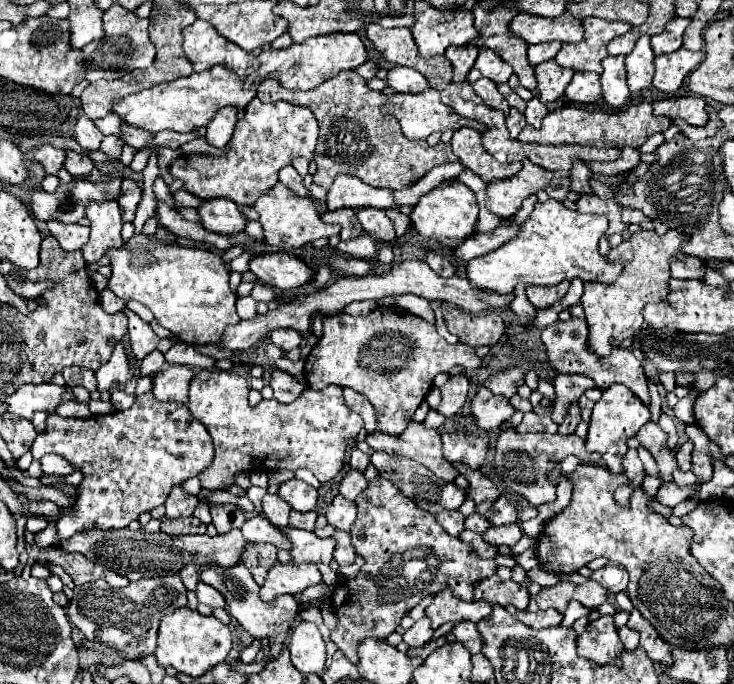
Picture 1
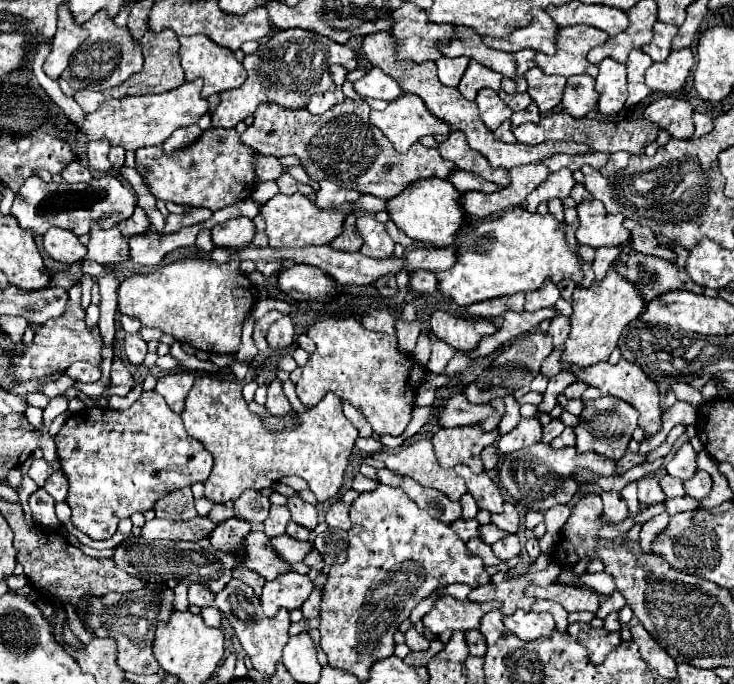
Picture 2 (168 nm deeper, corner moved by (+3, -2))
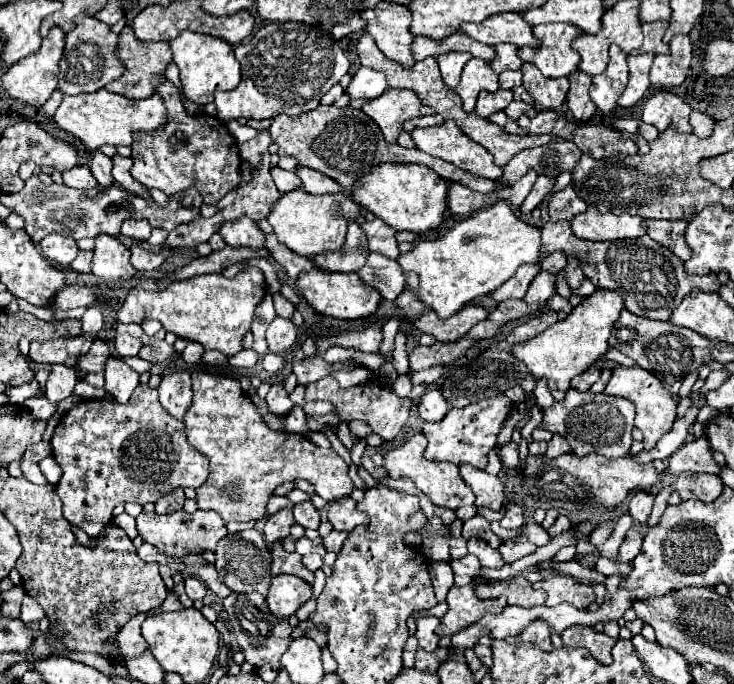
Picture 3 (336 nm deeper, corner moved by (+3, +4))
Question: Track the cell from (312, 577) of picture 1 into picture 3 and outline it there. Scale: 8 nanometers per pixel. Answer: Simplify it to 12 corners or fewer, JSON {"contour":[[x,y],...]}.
{"contour":[[299,577],[271,579],[267,607],[289,619],[311,599],[311,585]]}

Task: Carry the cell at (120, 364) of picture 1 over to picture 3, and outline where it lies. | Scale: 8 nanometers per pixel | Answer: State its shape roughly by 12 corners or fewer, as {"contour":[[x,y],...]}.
{"contour":[[109,357],[105,391],[127,403],[139,373],[123,359]]}

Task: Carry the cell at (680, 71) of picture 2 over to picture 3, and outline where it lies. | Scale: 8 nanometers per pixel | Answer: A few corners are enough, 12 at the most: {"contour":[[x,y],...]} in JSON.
{"contour":[[675,35],[671,53],[657,55],[653,87],[677,87],[693,57],[689,35]]}

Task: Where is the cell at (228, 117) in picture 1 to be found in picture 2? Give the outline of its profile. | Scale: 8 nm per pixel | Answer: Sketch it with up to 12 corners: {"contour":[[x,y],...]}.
{"contour":[[303,29],[245,55],[247,81],[223,91],[211,127],[231,129],[257,103],[307,107],[333,89],[329,67],[357,55]]}

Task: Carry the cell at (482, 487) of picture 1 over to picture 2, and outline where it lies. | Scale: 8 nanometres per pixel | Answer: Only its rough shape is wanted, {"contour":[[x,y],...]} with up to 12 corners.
{"contour":[[469,467],[455,471],[465,479],[479,509],[503,511],[499,487],[487,473],[475,475]]}

